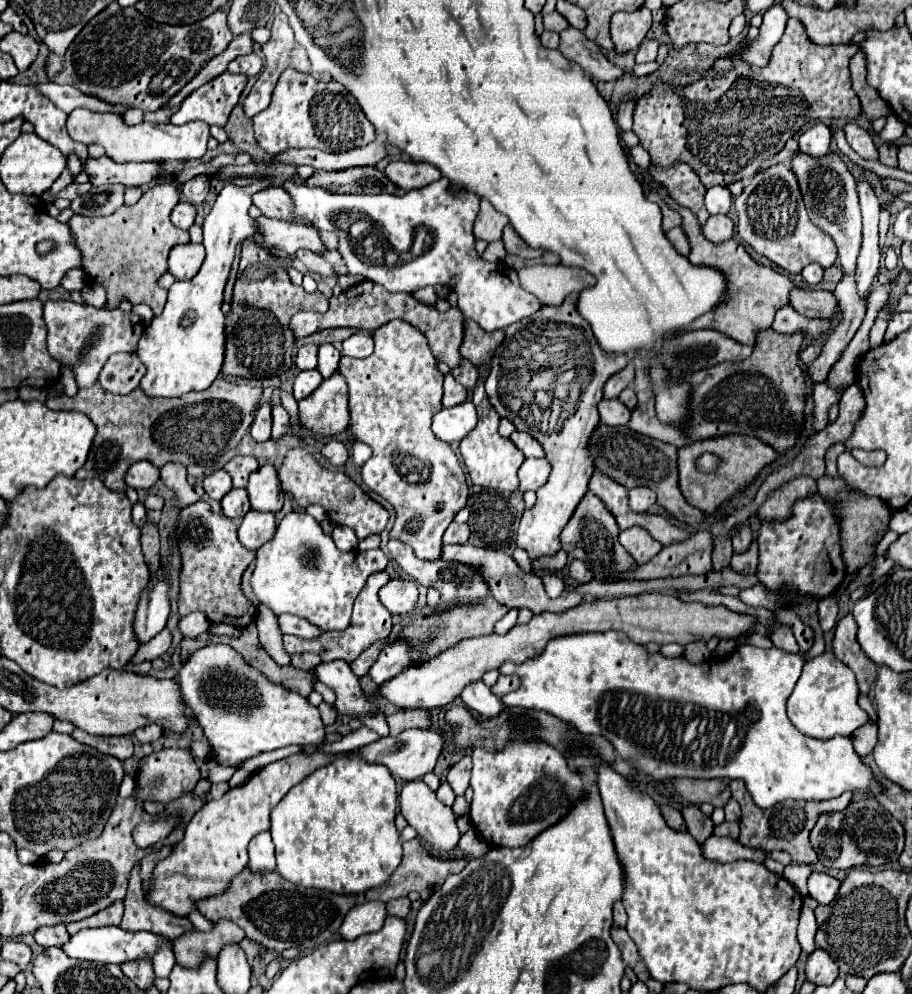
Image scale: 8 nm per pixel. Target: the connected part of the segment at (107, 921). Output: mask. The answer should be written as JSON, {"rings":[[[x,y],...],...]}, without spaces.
{"rings":[[[114,902],[112,906],[108,906],[108,910],[102,910],[100,914],[94,914],[92,918],[84,918],[78,922],[72,922],[66,926],[68,934],[74,934],[82,928],[102,928],[102,926],[120,926],[122,920],[122,910],[124,904],[122,902]]]}

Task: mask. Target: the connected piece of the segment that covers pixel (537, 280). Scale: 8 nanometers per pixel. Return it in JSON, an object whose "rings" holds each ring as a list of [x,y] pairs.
{"rings":[[[526,266],[518,270],[520,286],[534,294],[542,304],[560,306],[572,292],[582,292],[596,284],[596,278],[572,266]]]}

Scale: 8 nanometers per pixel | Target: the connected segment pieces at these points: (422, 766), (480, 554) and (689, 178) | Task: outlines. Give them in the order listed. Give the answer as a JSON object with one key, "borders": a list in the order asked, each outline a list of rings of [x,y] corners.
{"borders":[[[[404,730],[398,736],[380,738],[378,742],[360,748],[354,754],[364,756],[368,762],[384,764],[390,770],[390,774],[396,776],[396,778],[402,778],[402,780],[418,780],[424,774],[428,774],[428,772],[434,770],[440,754],[442,754],[444,742],[446,742],[444,736],[440,732],[436,732],[436,730]]],[[[454,544],[454,546],[444,546],[442,560],[460,562],[460,564],[474,568],[488,584],[490,594],[496,598],[496,602],[504,604],[506,608],[528,608],[528,610],[532,610],[532,614],[542,614],[542,612],[564,612],[582,602],[582,594],[574,594],[570,590],[564,590],[558,598],[548,598],[544,584],[536,574],[522,572],[520,566],[514,562],[514,558],[510,558],[508,554],[498,552],[498,550],[474,548],[470,544]]],[[[674,162],[672,166],[664,168],[664,166],[650,166],[648,172],[652,174],[652,178],[664,186],[668,190],[668,194],[680,204],[690,208],[698,222],[704,224],[708,220],[708,212],[704,210],[704,194],[706,188],[700,182],[698,174],[686,164],[686,162]]]]}

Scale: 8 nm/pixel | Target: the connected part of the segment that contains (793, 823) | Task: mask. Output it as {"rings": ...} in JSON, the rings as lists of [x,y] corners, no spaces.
{"rings":[[[732,780],[732,782],[730,782],[730,792],[732,792],[732,798],[734,798],[734,800],[740,804],[740,808],[742,808],[742,816],[740,816],[740,844],[742,844],[742,846],[748,846],[748,848],[764,850],[766,854],[770,854],[770,852],[774,852],[774,850],[784,850],[784,852],[788,852],[788,854],[792,856],[792,860],[794,860],[796,864],[814,864],[814,862],[818,862],[818,856],[816,856],[816,852],[814,852],[814,848],[812,848],[812,844],[810,844],[810,830],[814,828],[814,824],[816,824],[816,820],[818,820],[820,814],[844,810],[844,808],[850,804],[850,800],[852,800],[852,794],[850,794],[850,792],[844,792],[842,796],[832,798],[832,800],[822,800],[822,802],[814,802],[814,800],[812,800],[812,802],[786,800],[786,802],[780,802],[780,804],[768,808],[768,810],[760,810],[760,808],[752,802],[752,798],[750,798],[750,794],[748,794],[744,782]]]}

